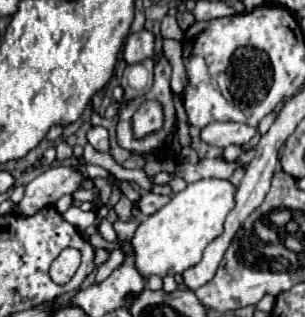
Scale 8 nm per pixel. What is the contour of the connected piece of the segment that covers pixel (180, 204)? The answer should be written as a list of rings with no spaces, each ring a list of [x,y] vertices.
[[[200,179],[190,183],[154,215],[144,217],[132,239],[136,251],[136,269],[144,275],[176,275],[202,259],[206,245],[224,229],[224,219],[234,207],[236,187],[228,179]]]

